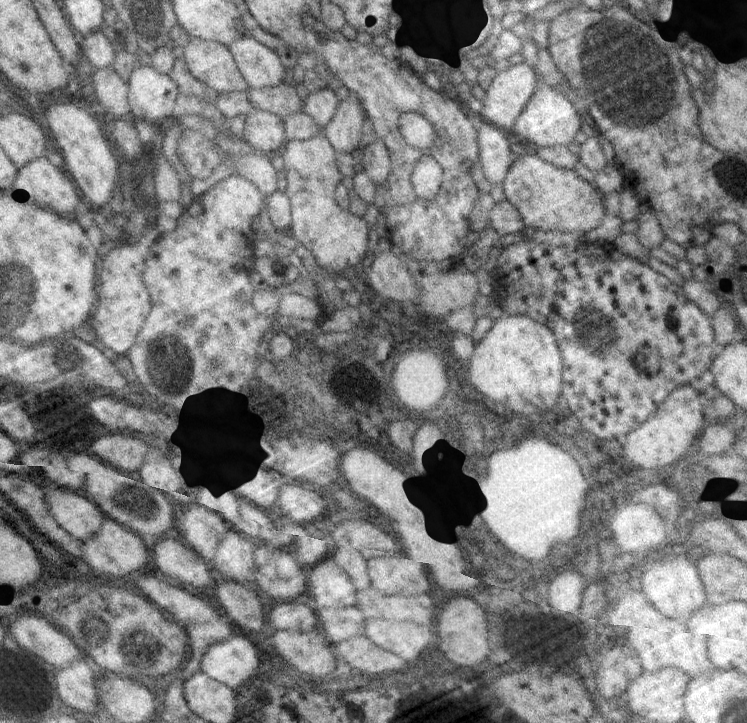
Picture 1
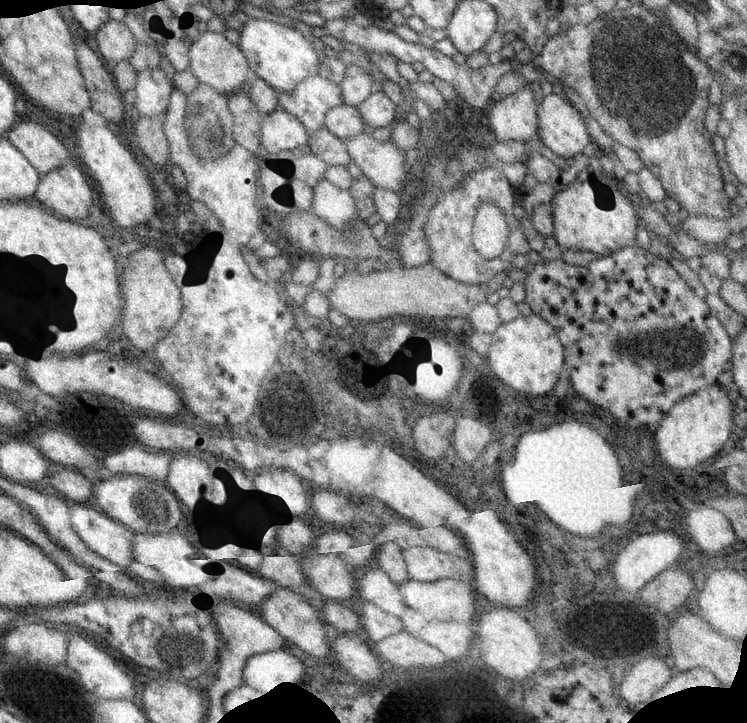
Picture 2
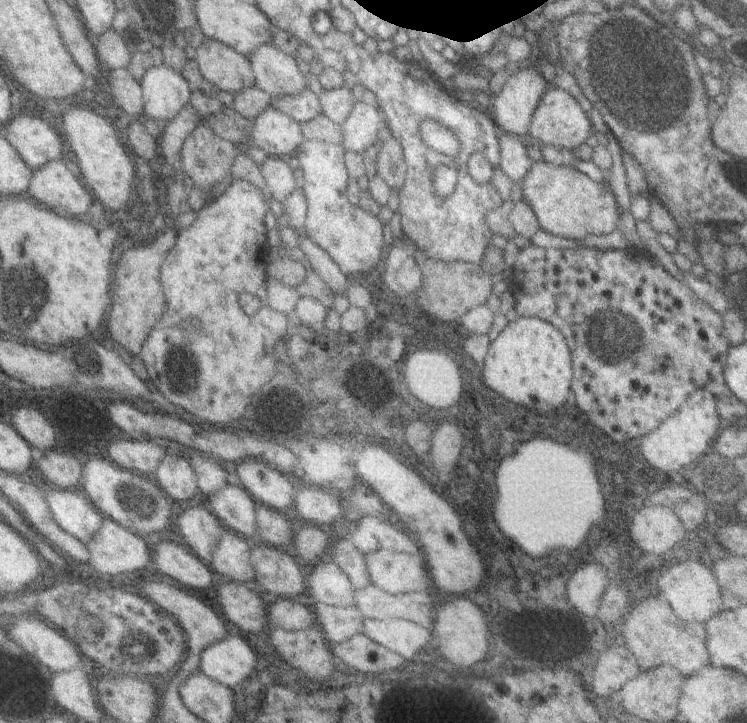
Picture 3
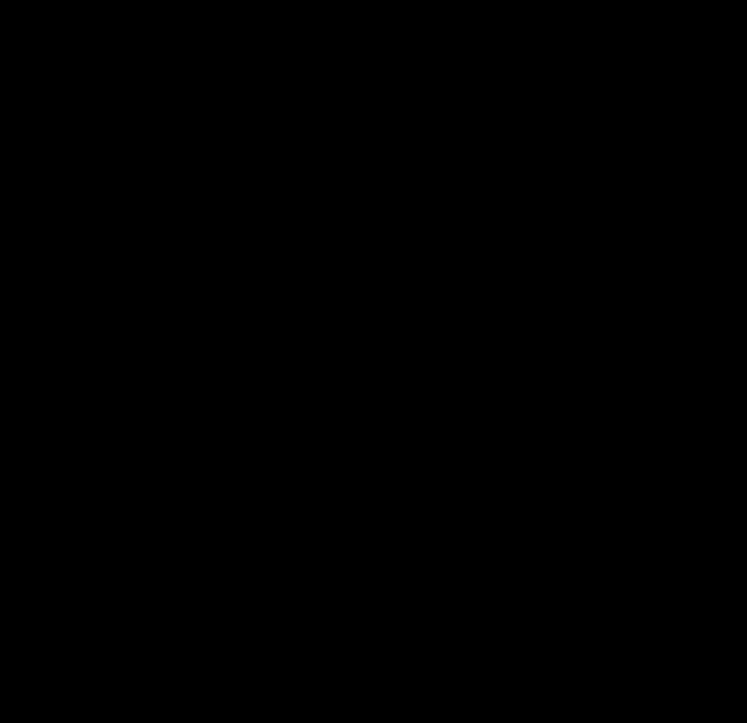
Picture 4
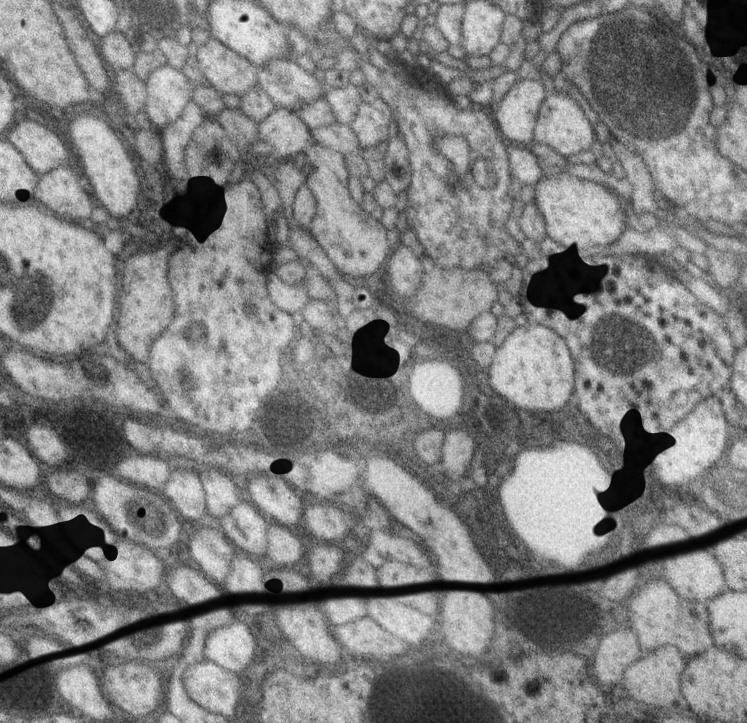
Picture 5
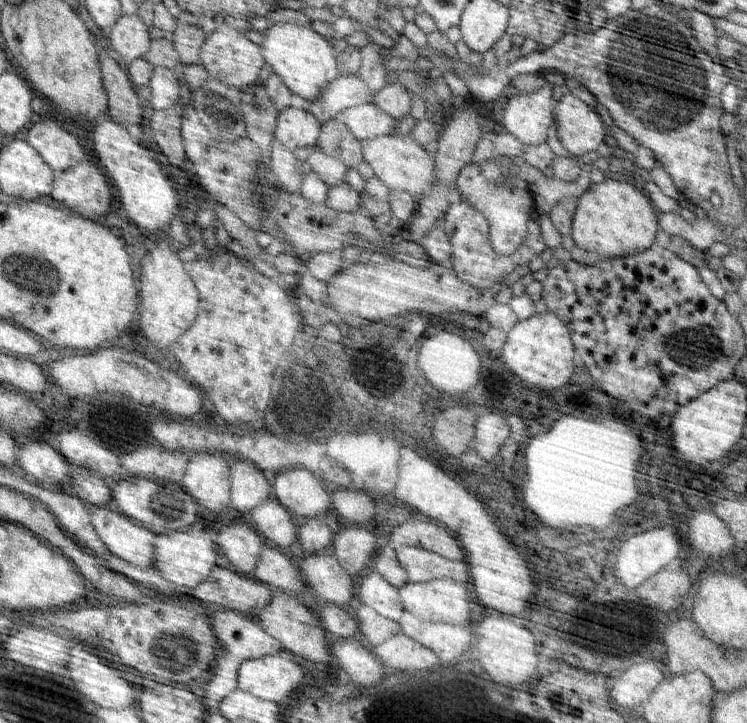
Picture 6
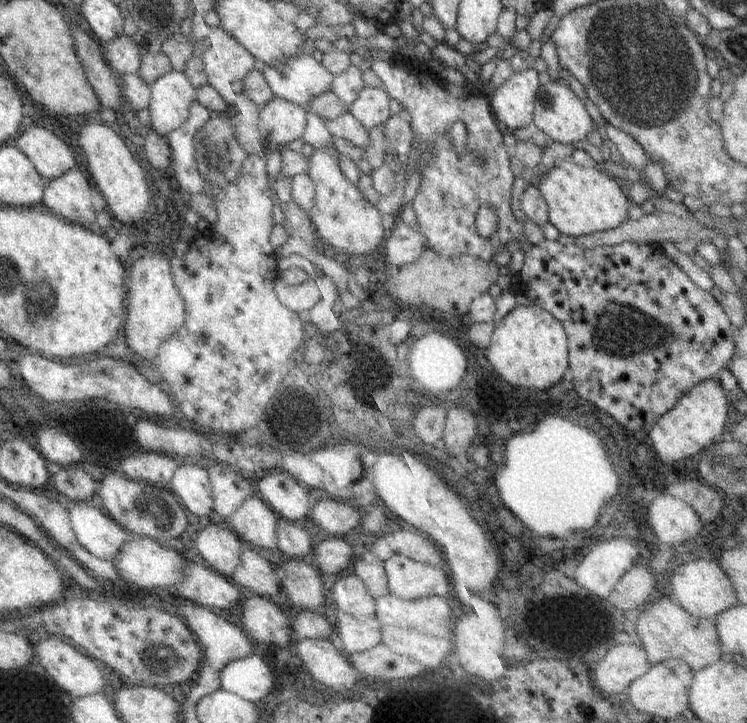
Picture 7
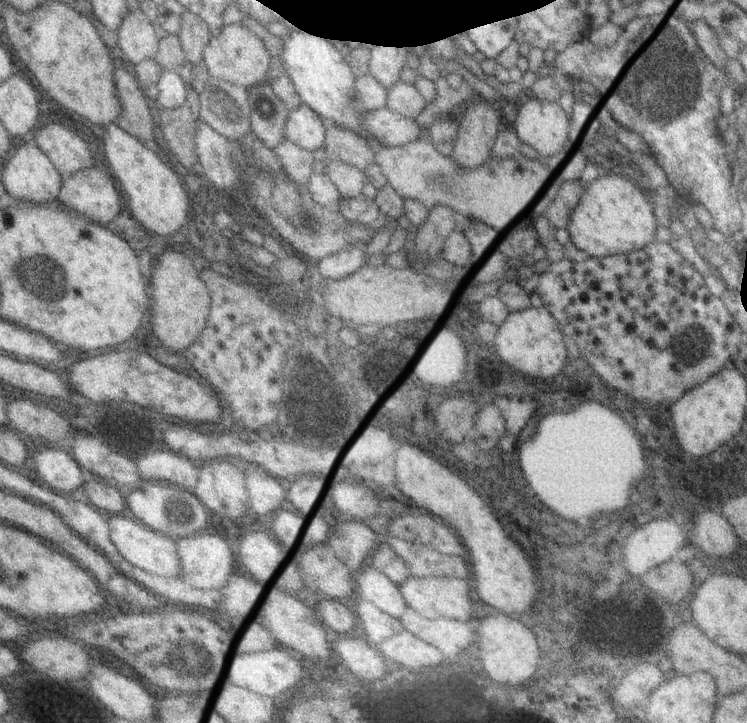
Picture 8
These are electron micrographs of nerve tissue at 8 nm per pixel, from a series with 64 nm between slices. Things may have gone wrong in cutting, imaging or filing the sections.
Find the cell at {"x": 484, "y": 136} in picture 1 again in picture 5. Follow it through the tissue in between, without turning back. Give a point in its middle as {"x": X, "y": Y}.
{"x": 523, "y": 166}

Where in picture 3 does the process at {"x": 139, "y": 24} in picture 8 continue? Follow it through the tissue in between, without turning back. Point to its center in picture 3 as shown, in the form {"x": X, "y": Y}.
{"x": 111, "y": 50}

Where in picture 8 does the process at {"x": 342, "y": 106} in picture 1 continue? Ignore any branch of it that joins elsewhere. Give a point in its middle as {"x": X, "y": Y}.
{"x": 404, "y": 99}

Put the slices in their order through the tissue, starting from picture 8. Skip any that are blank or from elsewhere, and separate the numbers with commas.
8, 6, 2, 7, 5, 3, 1

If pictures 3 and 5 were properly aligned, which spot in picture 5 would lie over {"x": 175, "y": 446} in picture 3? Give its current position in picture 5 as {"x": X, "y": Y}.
{"x": 178, "y": 460}

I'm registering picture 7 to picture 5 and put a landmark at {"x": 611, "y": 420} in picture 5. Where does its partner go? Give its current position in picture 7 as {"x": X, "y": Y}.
{"x": 605, "y": 402}

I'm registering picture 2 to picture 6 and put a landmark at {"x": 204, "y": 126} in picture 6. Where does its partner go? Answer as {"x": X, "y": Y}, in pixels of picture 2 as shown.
{"x": 192, "y": 128}

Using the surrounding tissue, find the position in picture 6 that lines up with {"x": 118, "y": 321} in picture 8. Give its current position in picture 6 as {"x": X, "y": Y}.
{"x": 112, "y": 318}

